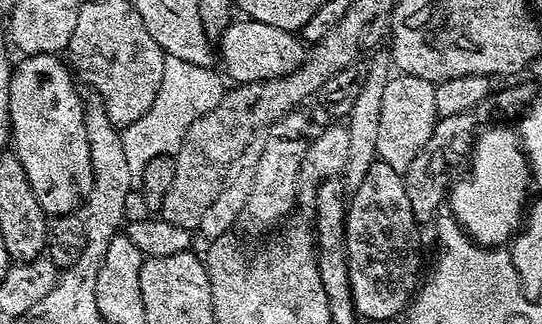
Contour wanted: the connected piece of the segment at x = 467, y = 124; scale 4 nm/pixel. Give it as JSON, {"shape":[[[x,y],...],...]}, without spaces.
{"shape":[[[462,114],[461,116],[445,116],[439,118],[433,128],[433,136],[429,136],[429,144],[417,152],[413,164],[403,174],[405,192],[409,195],[409,204],[413,204],[413,216],[416,222],[426,224],[431,217],[439,210],[439,205],[444,205],[449,194],[449,187],[452,185],[451,166],[455,166],[459,161],[466,159],[469,154],[469,146],[459,142],[459,137],[466,130],[471,130],[475,126],[474,117]]]}

